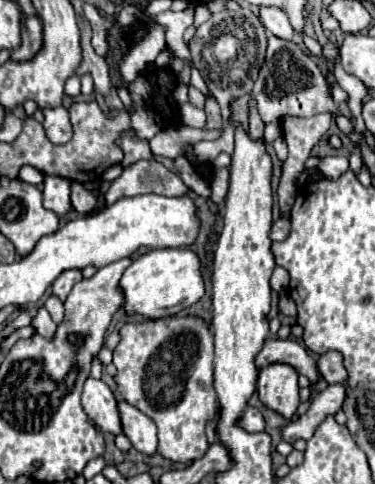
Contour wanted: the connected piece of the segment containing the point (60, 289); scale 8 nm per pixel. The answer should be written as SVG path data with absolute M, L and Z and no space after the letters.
M64 270L64 272L58 276L58 280L54 280L52 290L54 290L54 294L56 294L60 300L66 300L68 292L72 290L72 286L74 286L76 282L80 282L80 280L82 280L82 272L80 272L80 270Z

